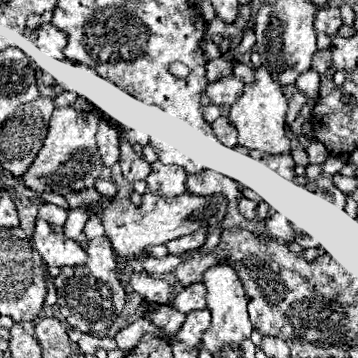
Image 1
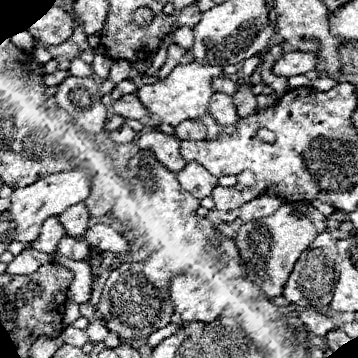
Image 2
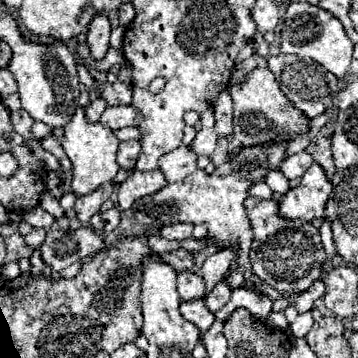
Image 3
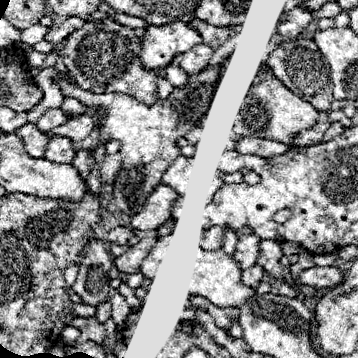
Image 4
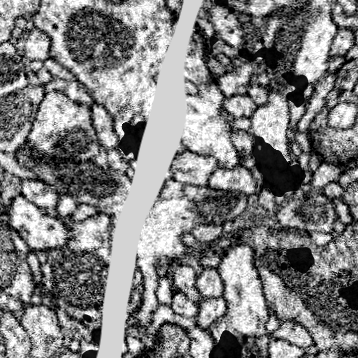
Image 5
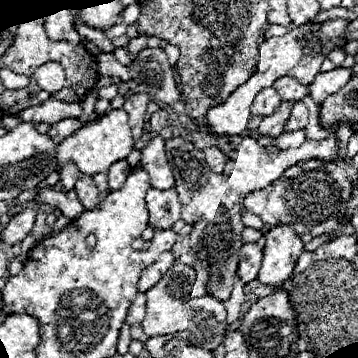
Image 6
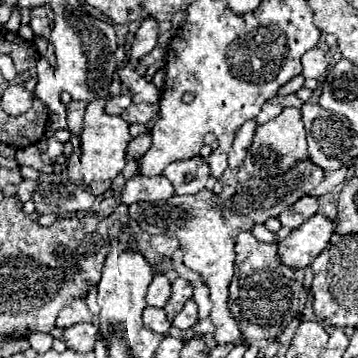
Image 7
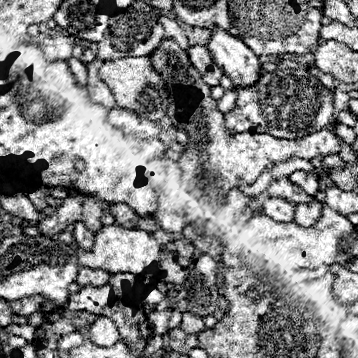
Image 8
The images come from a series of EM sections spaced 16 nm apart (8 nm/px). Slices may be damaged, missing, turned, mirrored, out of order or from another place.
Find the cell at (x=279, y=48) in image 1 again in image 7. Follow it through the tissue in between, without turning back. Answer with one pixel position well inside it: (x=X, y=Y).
(x=85, y=48)

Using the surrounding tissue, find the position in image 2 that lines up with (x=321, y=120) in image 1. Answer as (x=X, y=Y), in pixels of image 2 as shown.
(x=144, y=47)

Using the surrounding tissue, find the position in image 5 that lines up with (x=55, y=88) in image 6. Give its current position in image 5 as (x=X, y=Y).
(x=330, y=115)

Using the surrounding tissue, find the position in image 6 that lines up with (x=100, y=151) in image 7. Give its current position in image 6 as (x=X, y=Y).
(x=104, y=138)

